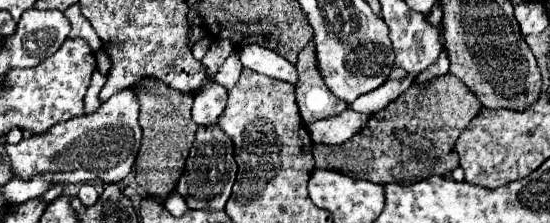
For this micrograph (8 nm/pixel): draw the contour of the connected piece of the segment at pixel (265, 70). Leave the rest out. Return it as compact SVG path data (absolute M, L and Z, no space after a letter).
M254 43L254 45L246 45L246 49L240 49L238 55L240 55L244 67L250 67L262 75L286 81L296 89L296 85L298 85L296 67L290 61L286 61L284 57L280 57L278 53Z

